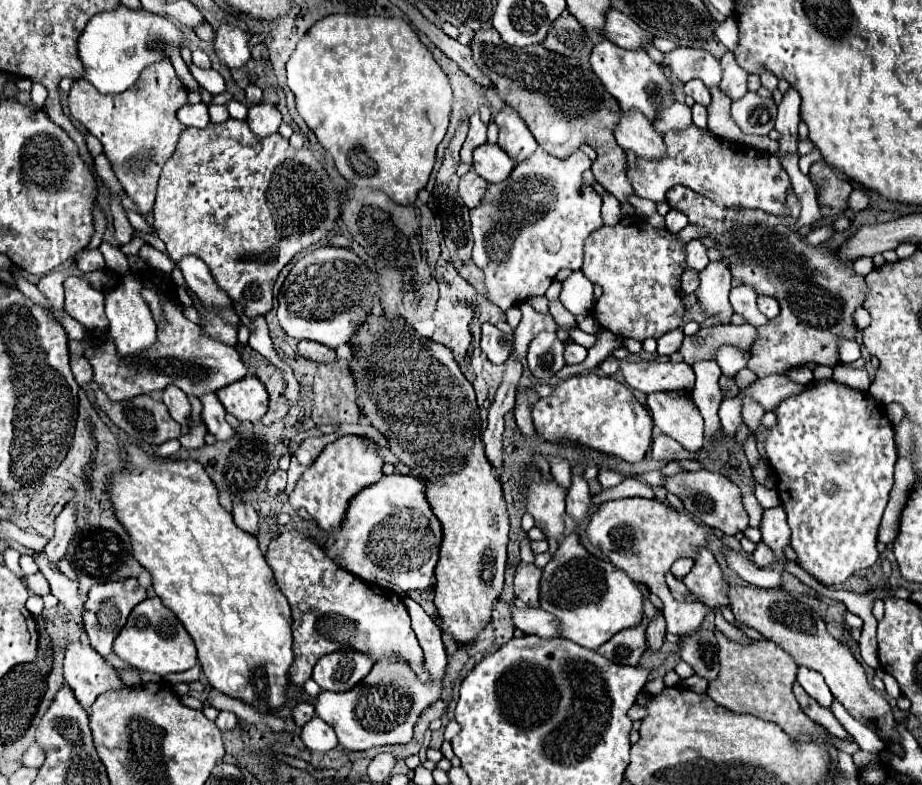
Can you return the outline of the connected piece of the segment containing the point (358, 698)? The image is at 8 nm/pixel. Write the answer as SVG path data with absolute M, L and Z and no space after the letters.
M405 597L403 599L409 617L411 617L411 627L421 643L423 657L425 657L425 667L431 675L429 683L419 683L417 675L403 663L403 659L379 659L379 663L373 665L373 669L367 673L363 683L359 687L353 687L351 691L345 693L331 693L323 691L317 697L315 711L317 715L327 721L337 737L339 745L345 747L347 751L365 751L377 745L395 745L395 743L409 743L413 739L413 727L421 713L431 707L435 701L441 697L443 689L443 675L445 675L445 665L447 665L447 655L445 647L441 645L441 629L439 625L423 611L419 603L413 599Z

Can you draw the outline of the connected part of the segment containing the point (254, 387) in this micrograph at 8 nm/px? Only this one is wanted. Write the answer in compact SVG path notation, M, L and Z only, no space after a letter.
M247 375L223 389L217 391L219 401L223 403L225 411L235 415L239 421L259 421L265 413L267 413L267 391L263 387L263 383L253 377Z

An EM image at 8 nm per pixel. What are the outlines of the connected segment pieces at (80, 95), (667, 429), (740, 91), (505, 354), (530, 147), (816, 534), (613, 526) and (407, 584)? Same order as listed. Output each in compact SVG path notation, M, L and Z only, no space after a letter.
M161 59L159 63L145 67L137 85L119 95L103 95L95 91L91 83L85 83L85 79L75 81L69 91L67 105L71 117L101 141L103 153L111 161L115 177L143 217L153 211L159 173L167 159L175 153L179 135L185 129L183 123L177 121L175 113L187 103L187 93L187 87L175 75L169 59Z
M659 391L647 395L653 425L675 439L685 451L697 453L703 447L703 417L681 391Z
M727 51L723 55L723 83L721 83L721 91L731 97L731 99L739 99L747 93L747 71L743 71L737 61L735 55L731 51Z
M491 323L481 325L481 351L493 365L501 365L509 359L513 351L513 335L503 333Z
M505 105L493 119L499 127L499 147L515 161L525 161L535 149L537 141L533 139L531 131L527 129L525 121L519 117L519 113Z
M813 381L811 385L807 385L807 389L801 395L789 397L785 399L779 407L777 407L777 425L769 431L767 443L765 443L765 451L767 451L767 461L771 465L771 469L777 475L777 493L781 497L781 503L787 509L787 517L789 517L789 527L791 527L791 547L797 551L799 557L799 565L817 581L821 581L823 585L839 585L845 583L849 575L871 567L877 559L877 529L879 529L879 521L883 515L883 509L889 501L889 493L893 487L893 467L897 461L897 453L895 453L895 441L893 441L893 427L883 411L883 407L879 403L875 403L867 393L861 393L857 389L851 389L847 385L841 385L837 381Z
M641 497L615 499L599 505L599 511L589 521L587 535L615 567L623 569L637 583L643 583L651 593L661 597L663 603L667 603L669 597L665 575L669 573L671 565L681 557L697 559L697 549L707 547L705 527L697 525L689 515L679 513L667 503Z
M385 475L371 487L365 487L347 509L345 521L335 535L327 535L327 543L323 545L329 557L339 557L345 561L345 569L367 583L375 583L377 579L387 579L395 583L403 593L413 589L427 589L433 579L433 569L439 559L441 545L441 523L433 515L427 497L425 483L413 475Z

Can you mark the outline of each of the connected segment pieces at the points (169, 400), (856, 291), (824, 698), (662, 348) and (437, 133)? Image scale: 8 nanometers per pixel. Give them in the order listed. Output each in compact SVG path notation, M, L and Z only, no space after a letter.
M173 385L173 387L163 389L163 403L167 405L171 417L173 417L179 425L187 427L187 425L191 423L191 403L189 403L187 395L185 395L179 387Z
M683 185L669 189L667 203L671 209L685 213L689 217L689 223L707 229L709 237L715 241L717 249L721 251L723 259L727 261L733 277L739 277L745 285L755 287L757 293L771 295L779 301L781 313L775 319L771 319L765 327L757 329L759 339L753 343L751 359L747 363L747 367L757 377L765 377L771 373L785 373L791 367L799 367L799 365L807 365L807 363L829 365L829 367L835 367L839 363L837 337L847 337L847 339L855 337L853 311L859 305L863 305L863 299L867 293L865 277L859 277L853 273L851 261L841 261L835 257L833 251L837 247L829 247L829 245L811 247L797 235L797 231L791 231L791 227L797 225L797 217L799 217L799 203L797 203L797 197L793 191L789 191L789 197L787 197L793 217L785 217L785 219L767 215L763 211L753 211L753 209L751 211L727 209L721 203L715 203L703 195L697 195L695 191L691 191Z
M799 667L799 671L797 671L797 681L801 683L801 687L803 687L821 707L831 707L833 695L831 695L831 691L829 691L823 675L819 675L819 673L813 671L813 669Z
M673 329L673 331L669 331L669 333L665 333L665 335L661 335L659 339L657 339L657 353L659 355L671 355L671 353L675 353L675 351L679 351L679 347L681 347L681 343L683 343L683 331L681 329Z
M327 15L319 19L297 43L297 49L287 61L287 85L295 95L295 105L307 127L315 133L317 141L323 145L325 151L331 153L337 171L351 181L357 187L371 187L387 193L395 203L399 205L411 205L417 199L417 193L427 185L429 175L435 165L435 153L437 145L443 141L445 131L449 127L449 117L451 117L451 103L453 103L453 93L449 85L449 77L445 71L439 67L431 51L419 41L419 35L411 29L411 25L399 17L379 17L379 15Z

